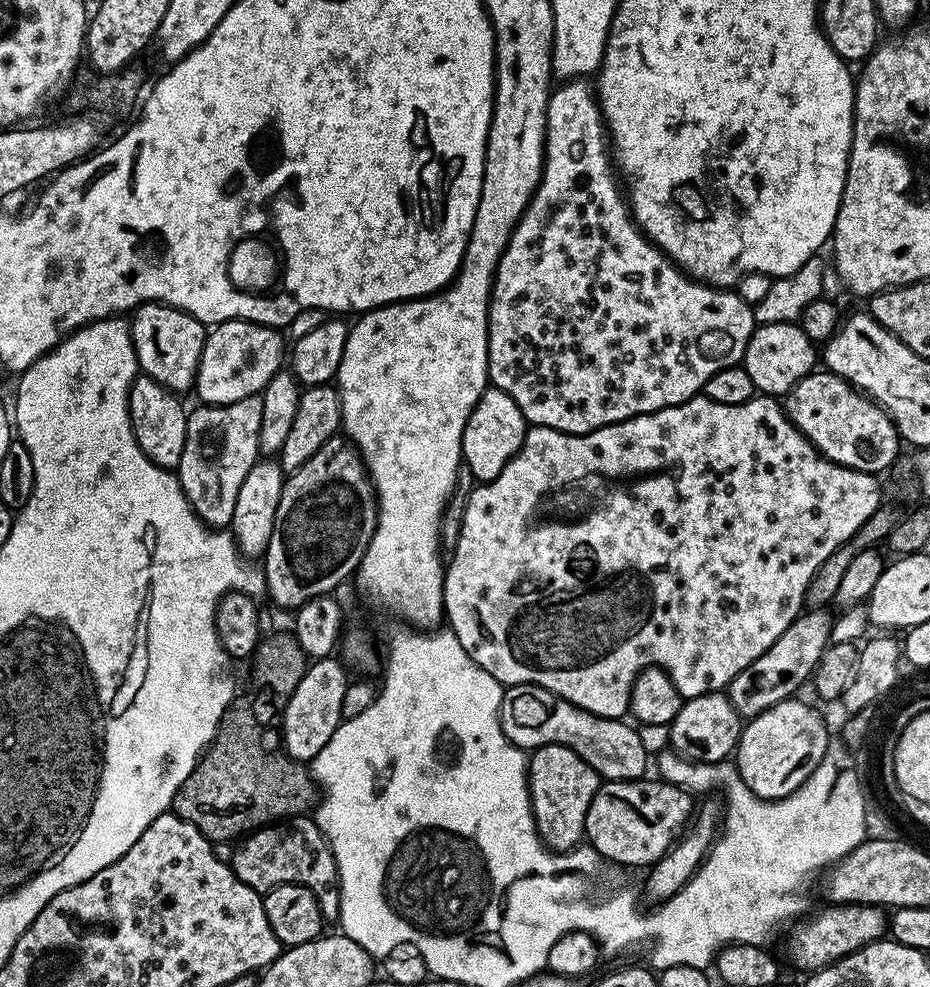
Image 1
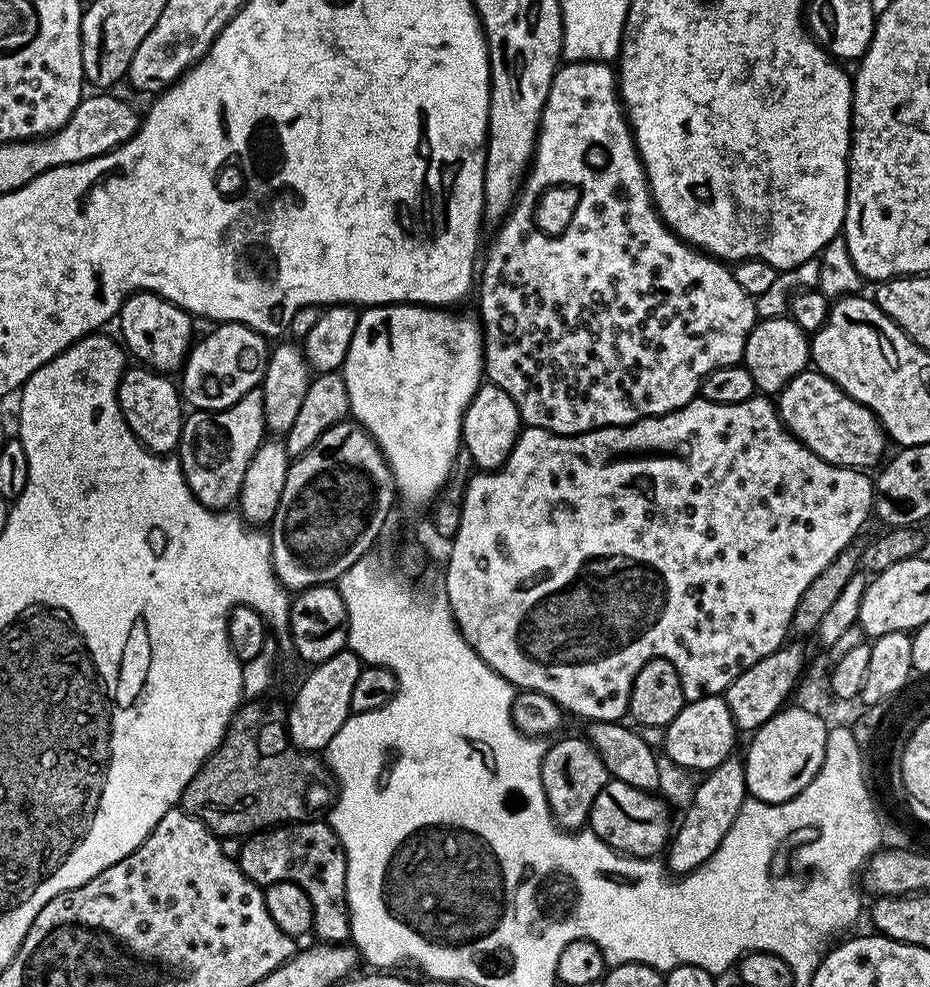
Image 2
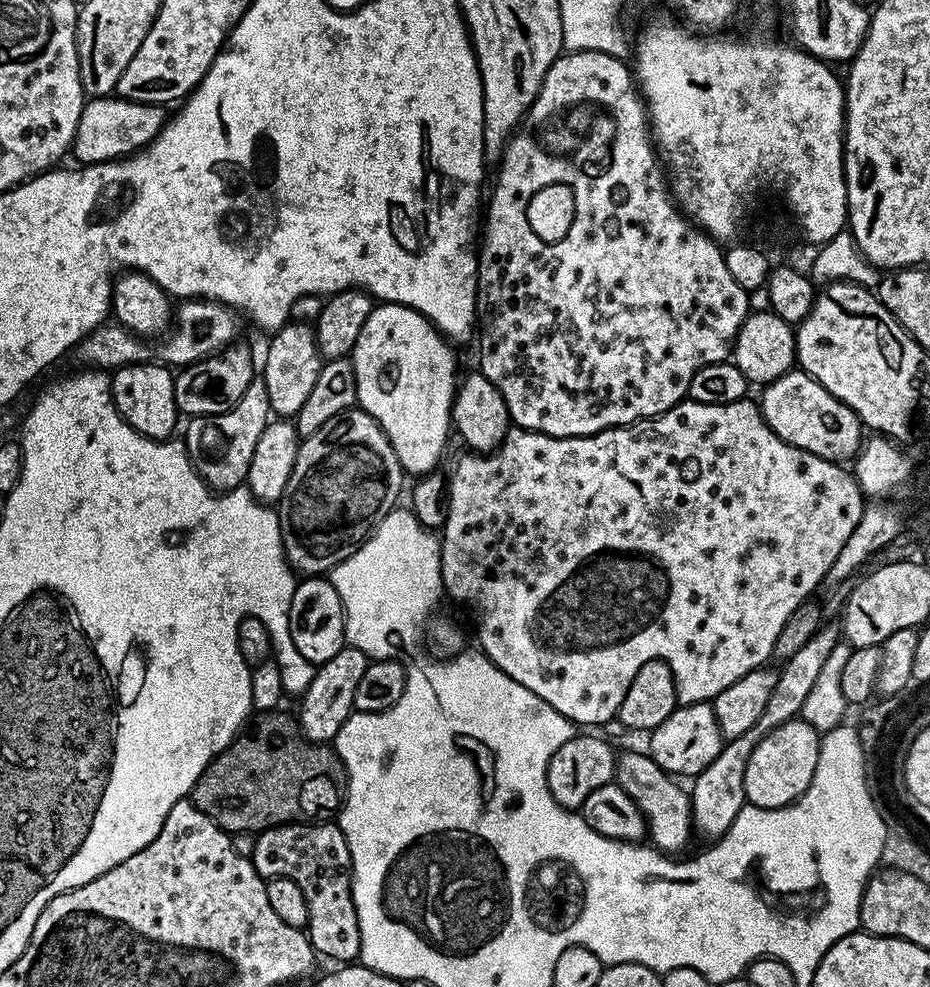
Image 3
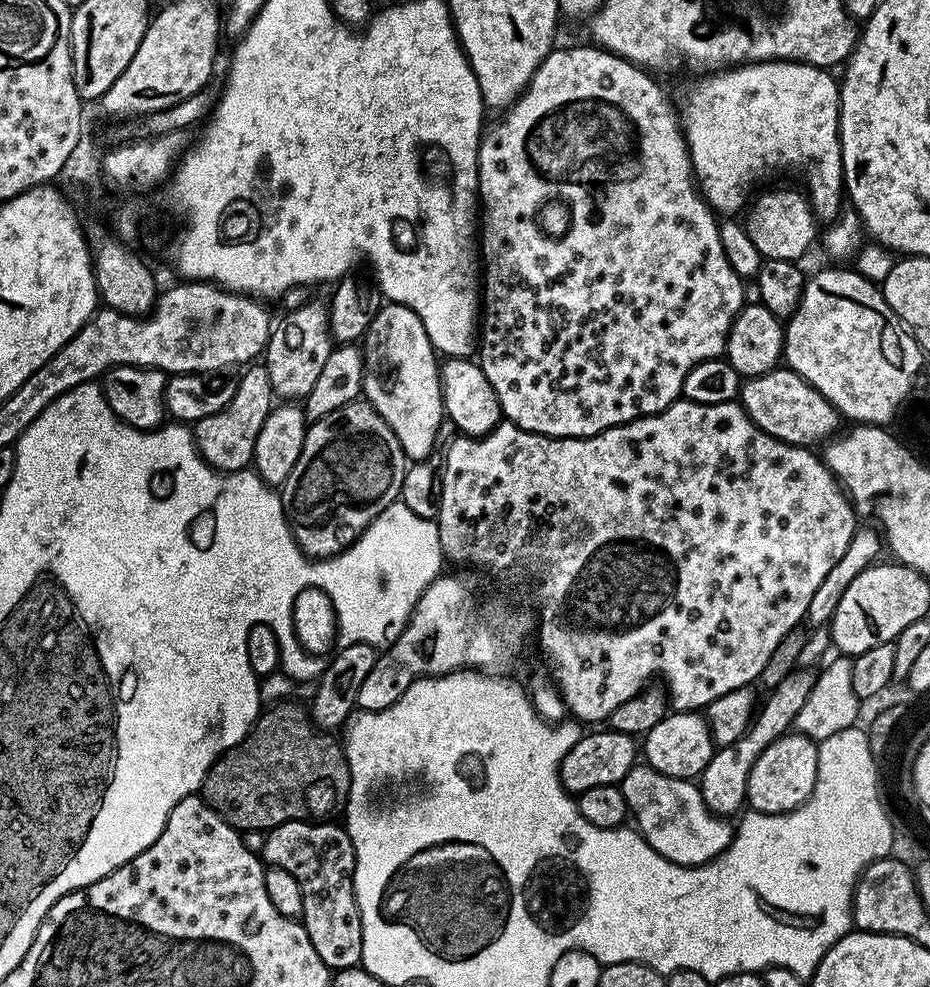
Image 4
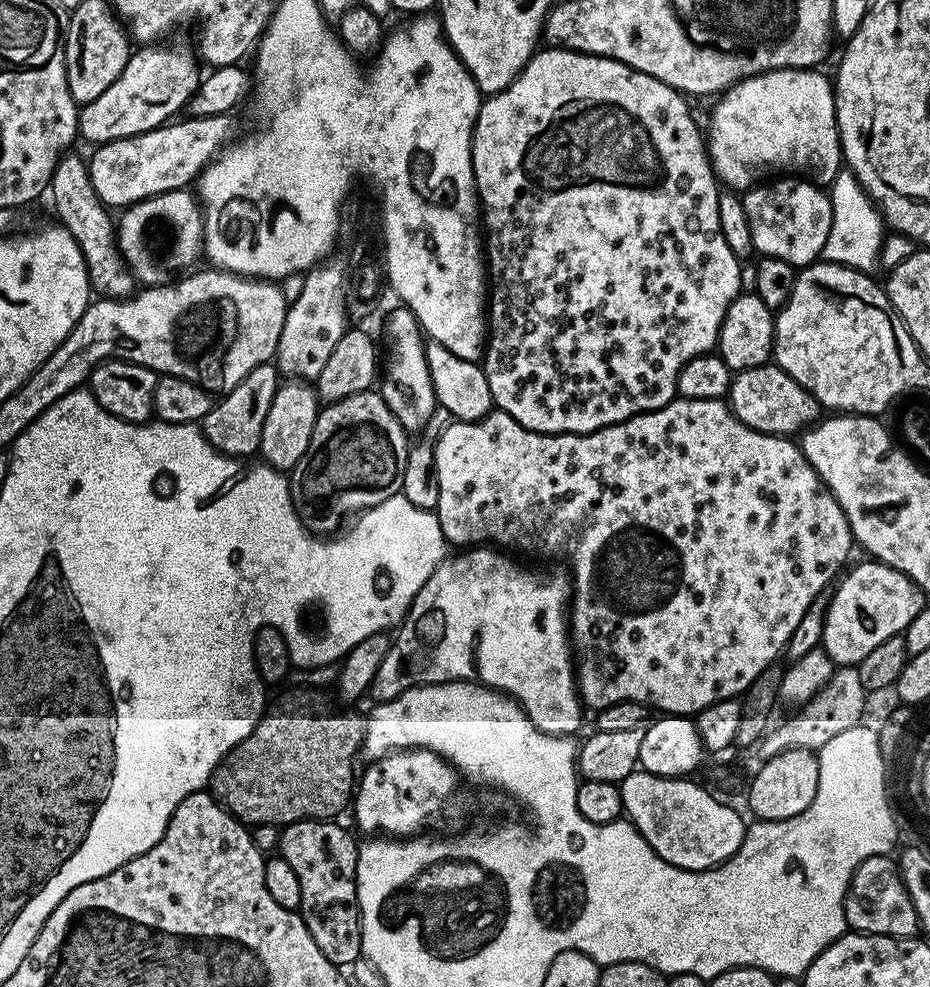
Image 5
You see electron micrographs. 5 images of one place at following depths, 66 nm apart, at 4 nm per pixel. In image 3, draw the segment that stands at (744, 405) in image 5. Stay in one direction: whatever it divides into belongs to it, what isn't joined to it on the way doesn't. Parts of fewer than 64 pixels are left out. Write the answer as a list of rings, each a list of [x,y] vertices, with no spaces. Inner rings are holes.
[[[793,370],[782,374],[777,380],[763,385],[764,397],[759,397],[760,412],[778,438],[790,446],[806,450],[833,462],[848,462],[862,447],[862,425],[856,412],[843,404],[826,386],[822,386],[803,370]]]

